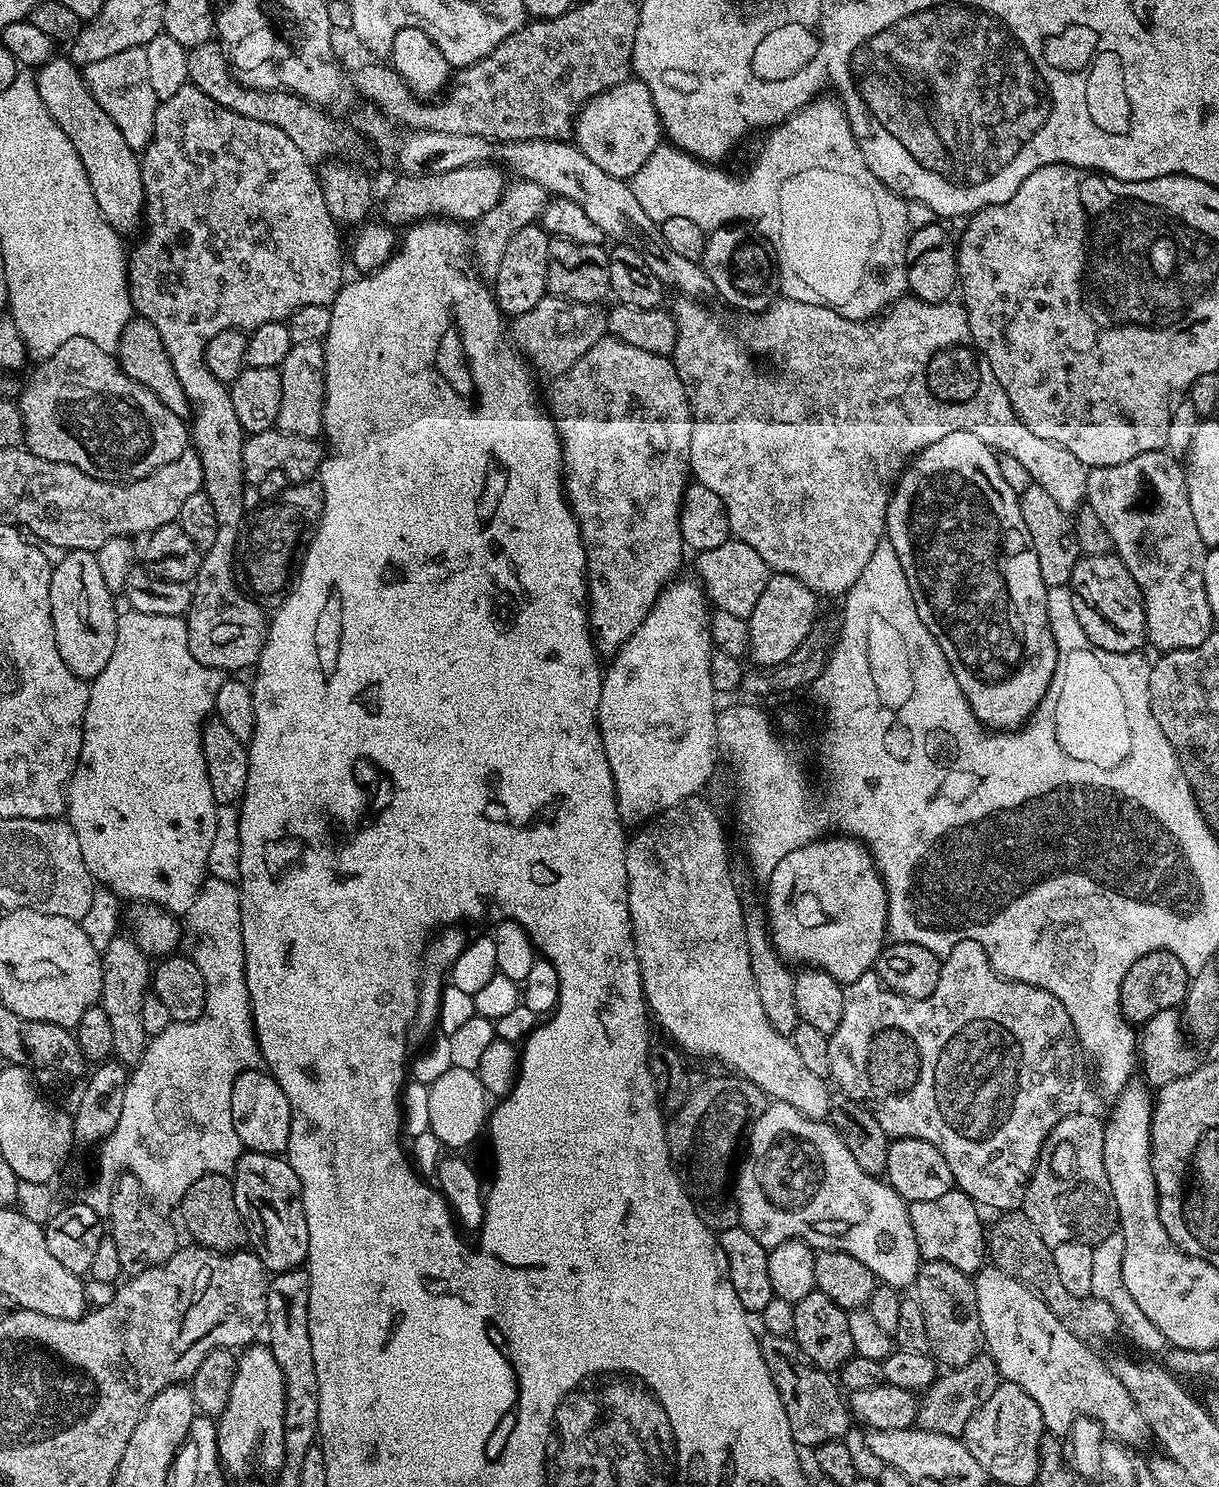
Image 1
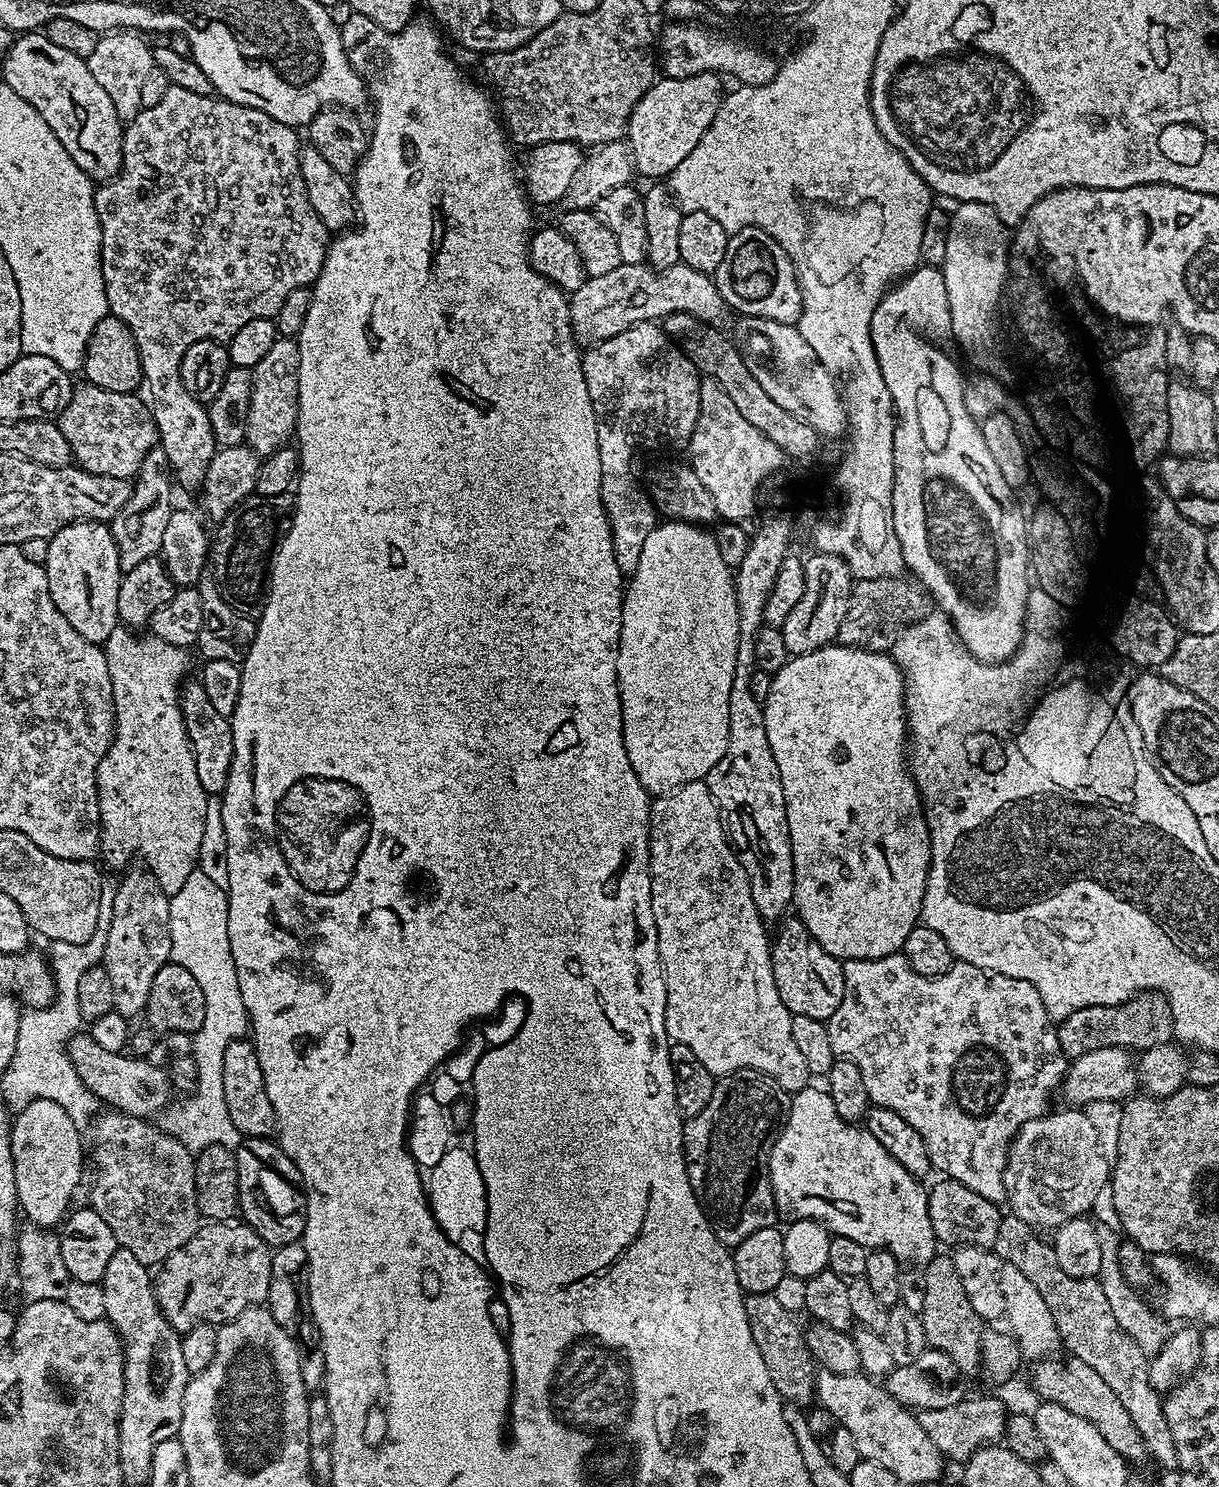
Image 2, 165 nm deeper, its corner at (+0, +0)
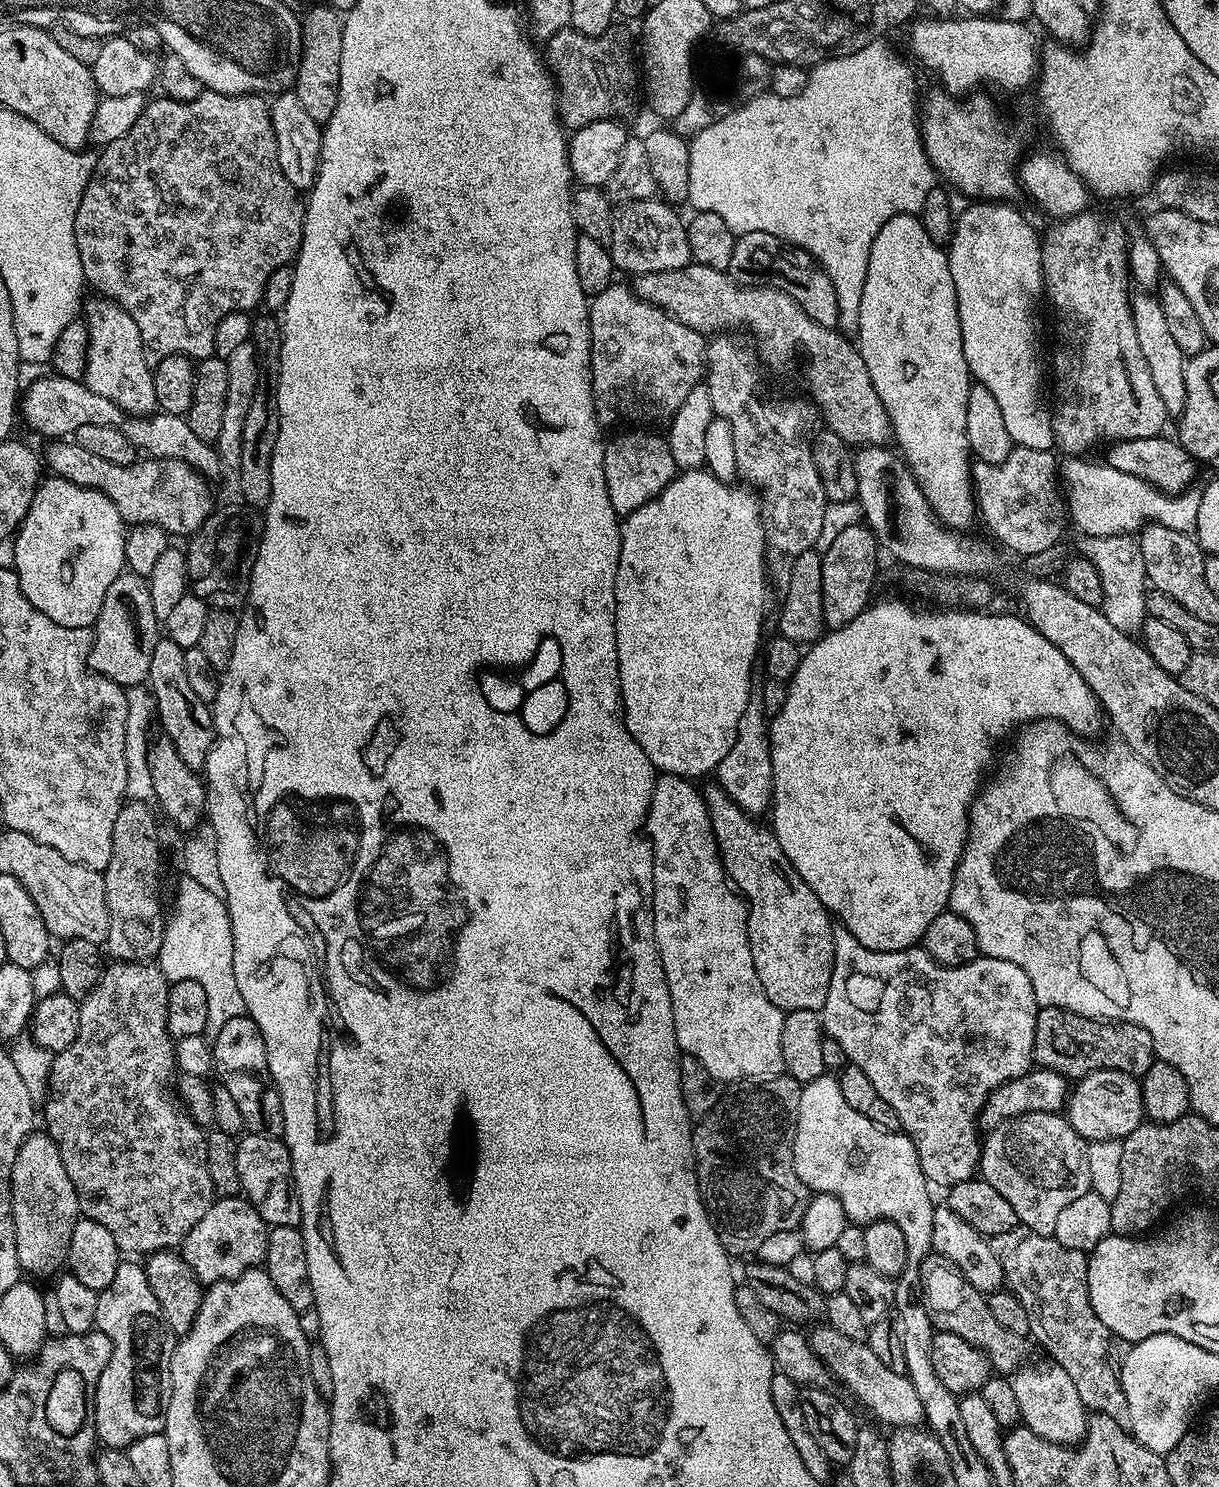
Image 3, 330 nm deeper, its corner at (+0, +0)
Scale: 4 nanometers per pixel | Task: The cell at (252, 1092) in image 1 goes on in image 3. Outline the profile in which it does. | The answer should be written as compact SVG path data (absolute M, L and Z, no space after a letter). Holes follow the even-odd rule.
M247 1014L230 1018L230 1022L226 1022L212 1040L212 1053L216 1063L215 1079L234 1098L245 1129L263 1136L283 1137L282 1102L266 1062L266 1042L262 1042L262 1030L258 1030Z

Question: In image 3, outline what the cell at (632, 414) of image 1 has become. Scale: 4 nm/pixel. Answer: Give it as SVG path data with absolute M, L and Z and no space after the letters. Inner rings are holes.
M614 282L602 294L591 297L586 323L592 328L592 411L601 425L616 424L619 420L625 420L628 426L663 425L686 402L686 394L705 379L705 337L637 296L629 285L627 288Z

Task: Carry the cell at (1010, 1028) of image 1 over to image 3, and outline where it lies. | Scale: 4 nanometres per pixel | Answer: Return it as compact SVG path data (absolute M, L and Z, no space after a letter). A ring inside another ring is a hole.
M842 926L833 931L834 938L834 970L830 978L830 994L826 994L826 1002L822 1009L824 1021L824 1035L833 1039L845 1050L847 1063L858 1066L858 1070L866 1073L874 1090L890 1102L894 1114L898 1114L898 1122L904 1135L914 1142L914 1150L918 1150L918 1162L922 1166L929 1185L944 1184L951 1186L963 1180L973 1179L977 1175L980 1162L982 1136L978 1131L978 1117L986 1098L998 1086L1026 1074L1033 1067L1032 1051L1034 1050L1034 1026L1038 1005L1034 998L1034 986L1030 986L1030 978L1026 978L1026 970L1022 966L1014 966L1014 962L1002 962L998 958L980 956L969 964L956 964L953 968L946 968L930 958L923 947L907 948L901 952L879 952L870 950L854 938Z

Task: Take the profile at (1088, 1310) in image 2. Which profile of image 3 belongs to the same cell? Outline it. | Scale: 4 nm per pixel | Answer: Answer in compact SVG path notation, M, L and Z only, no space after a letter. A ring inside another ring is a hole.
M1018 1226L1006 1234L991 1237L994 1258L1002 1262L1004 1284L1026 1306L1030 1336L1049 1352L1051 1363L1062 1366L1074 1381L1078 1398L1082 1398L1089 1413L1101 1412L1114 1422L1128 1424L1126 1394L1114 1364L1108 1361L1108 1328L1094 1314L1086 1282L1087 1255L1062 1246L1056 1237L1029 1232Z

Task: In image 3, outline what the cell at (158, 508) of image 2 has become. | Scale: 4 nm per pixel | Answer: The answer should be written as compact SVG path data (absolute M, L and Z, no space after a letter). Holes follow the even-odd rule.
M89 299L82 308L88 326L88 361L83 381L94 394L110 398L110 402L117 404L128 416L151 416L157 411L154 378L144 353L138 322L134 322L116 301L95 299Z

